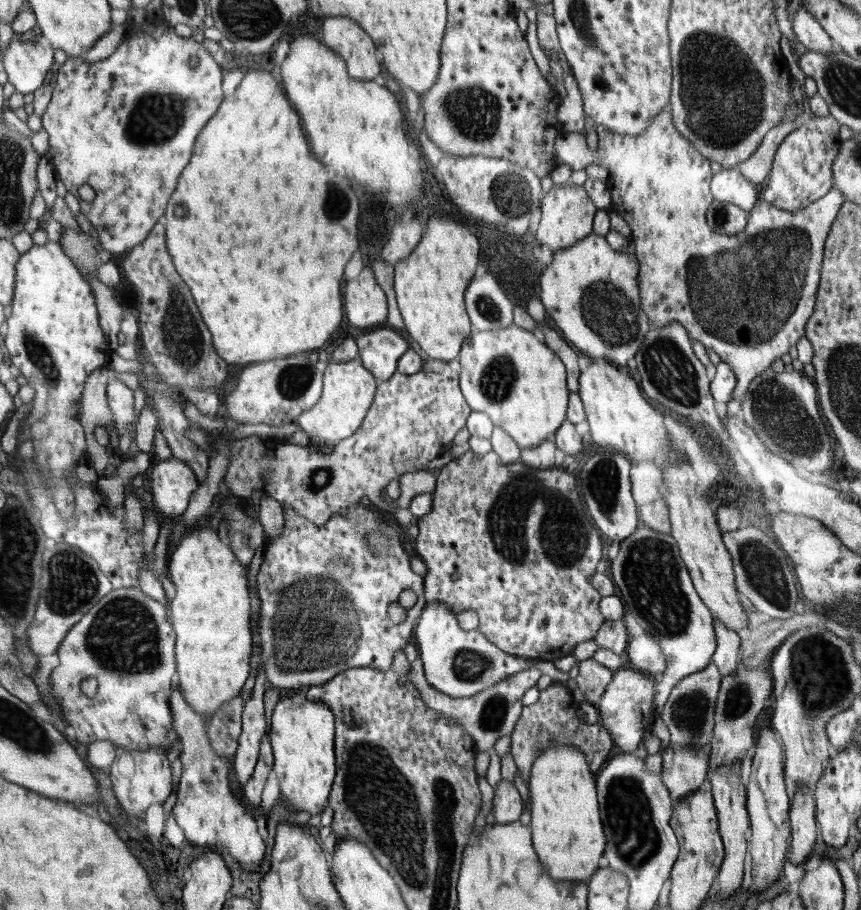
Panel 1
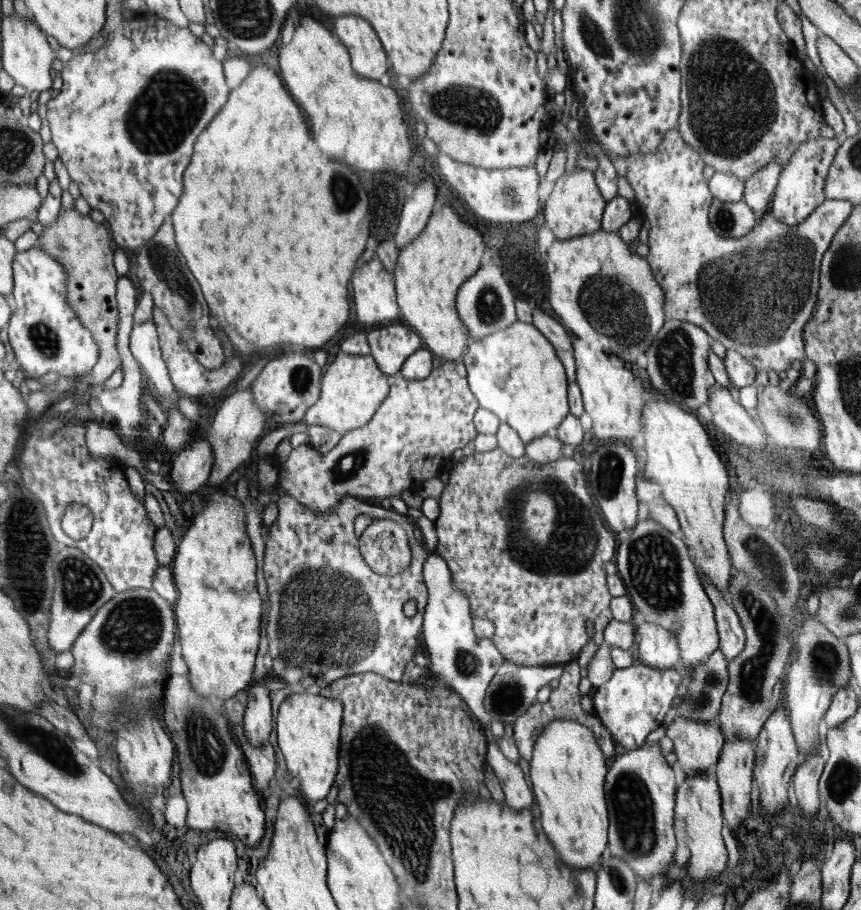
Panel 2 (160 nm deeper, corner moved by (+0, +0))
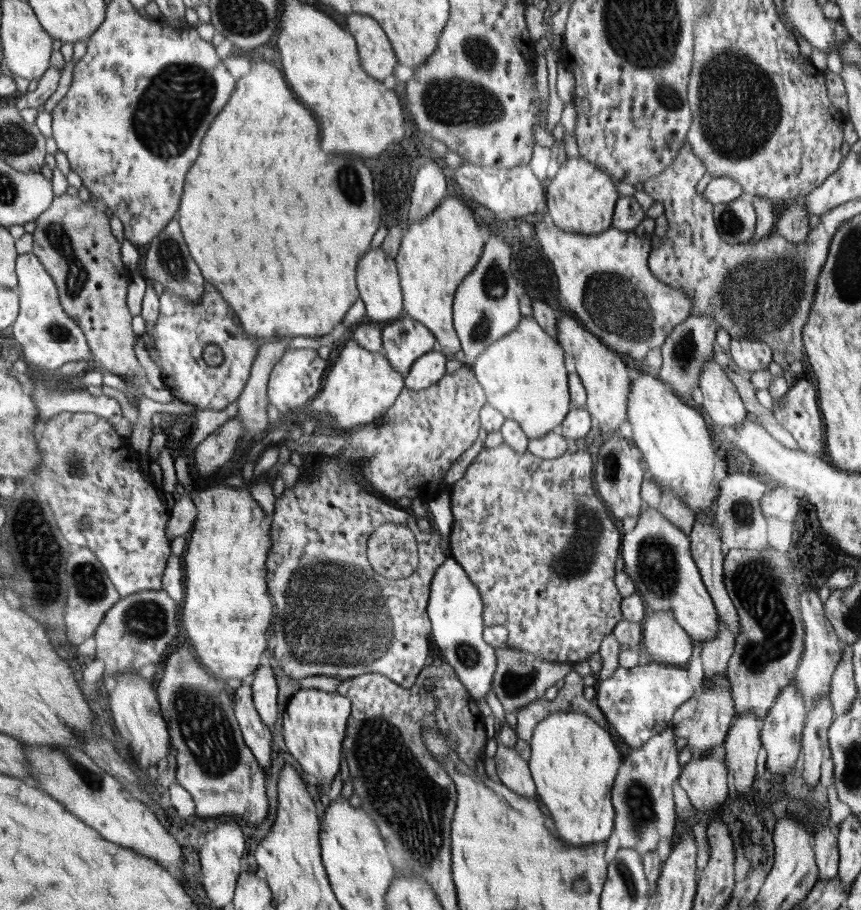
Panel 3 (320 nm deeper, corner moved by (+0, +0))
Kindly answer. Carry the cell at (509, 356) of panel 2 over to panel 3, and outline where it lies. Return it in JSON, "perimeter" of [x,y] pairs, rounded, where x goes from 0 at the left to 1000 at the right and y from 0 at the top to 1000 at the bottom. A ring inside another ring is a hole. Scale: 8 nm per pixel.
{"perimeter":[[[606,347],[602,358],[595,365],[569,378],[546,403],[556,422],[561,424],[566,442],[577,448],[588,460],[602,464],[616,484],[627,481],[641,474],[641,470],[646,470],[648,466],[653,466],[664,447],[661,415],[656,403],[659,392],[649,375],[641,371],[619,347]]]}

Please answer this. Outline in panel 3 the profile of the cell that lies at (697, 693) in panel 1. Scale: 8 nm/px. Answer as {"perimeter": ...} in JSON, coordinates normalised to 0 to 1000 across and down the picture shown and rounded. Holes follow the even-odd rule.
{"perimeter":[[[836,682],[835,693],[829,703],[822,703],[815,713],[815,730],[820,746],[828,748],[829,744],[842,742],[844,732],[854,712],[854,697]]]}

